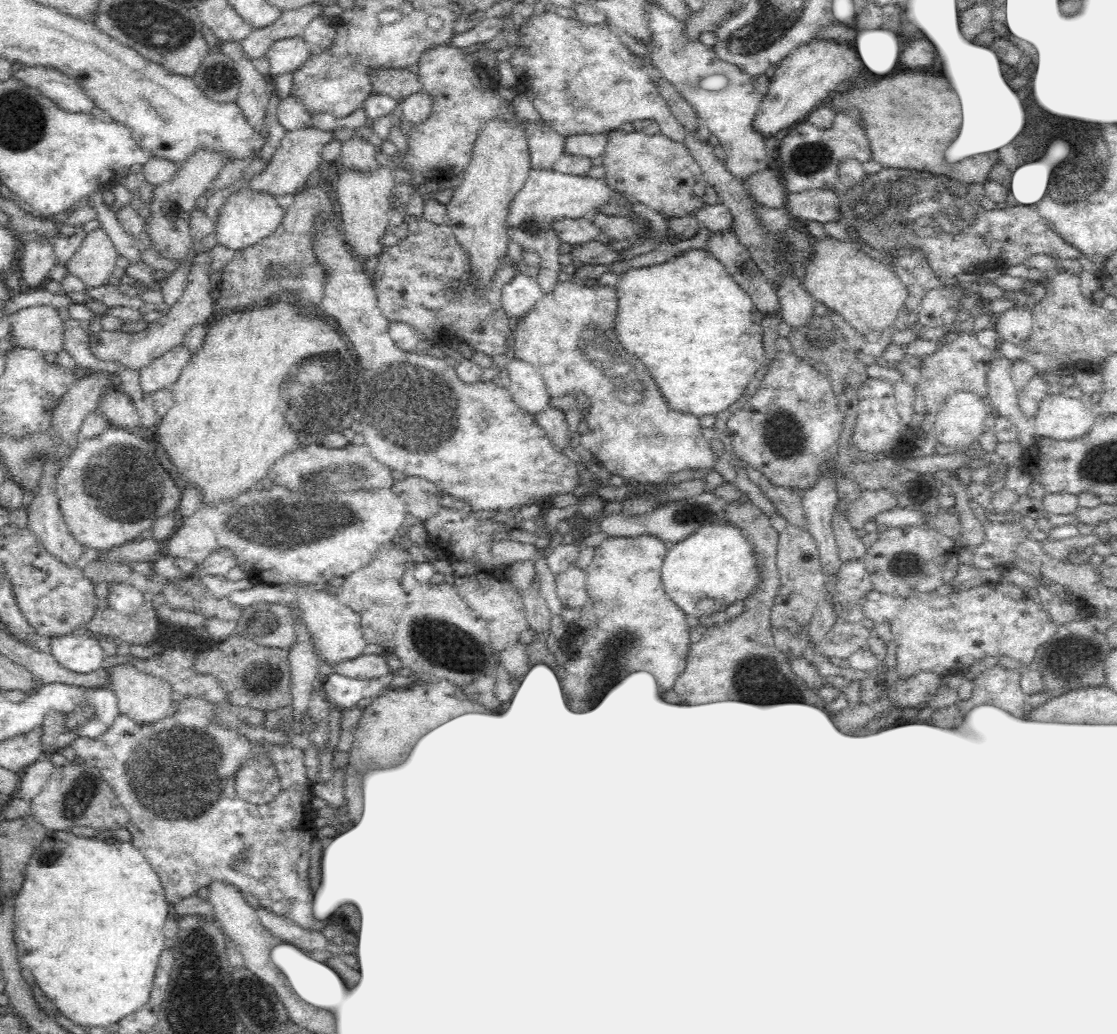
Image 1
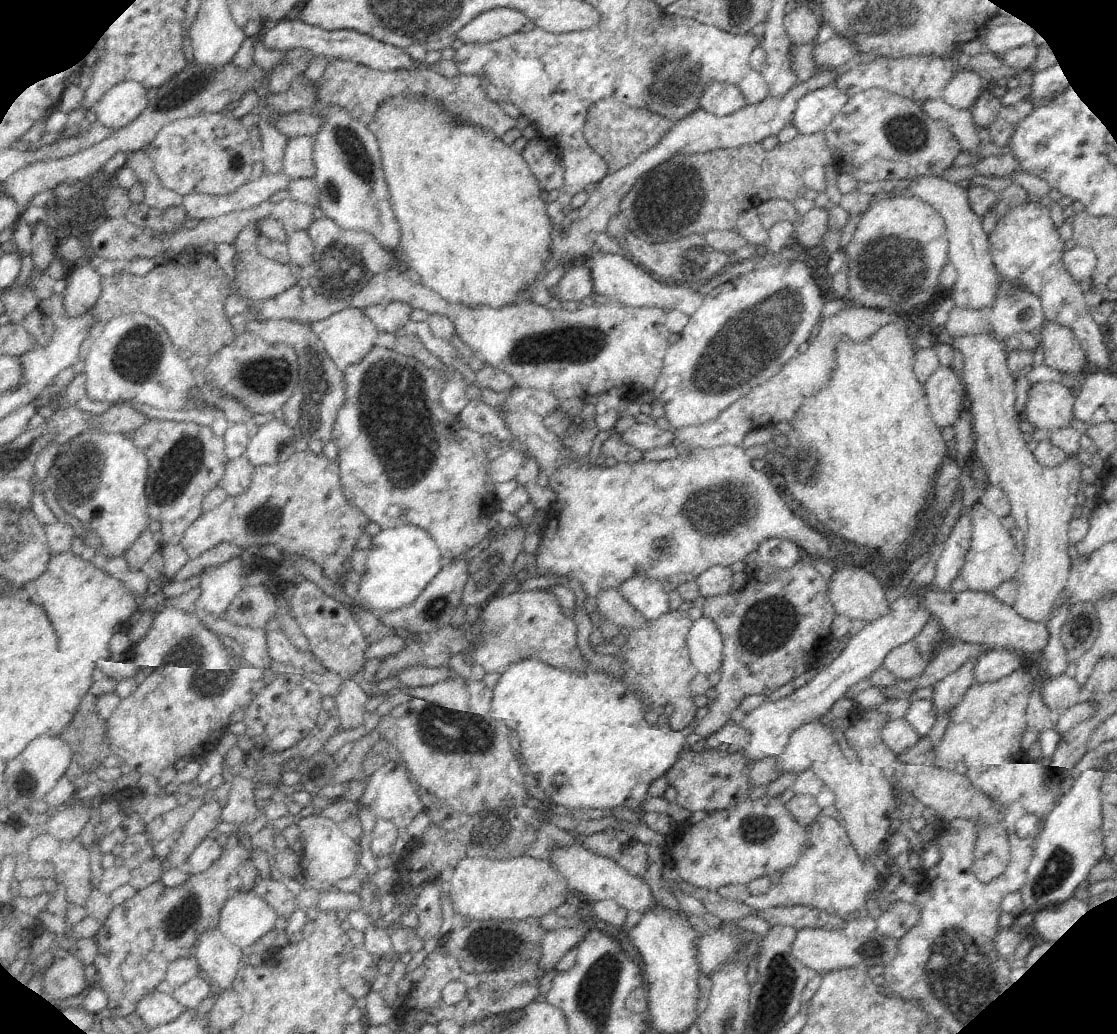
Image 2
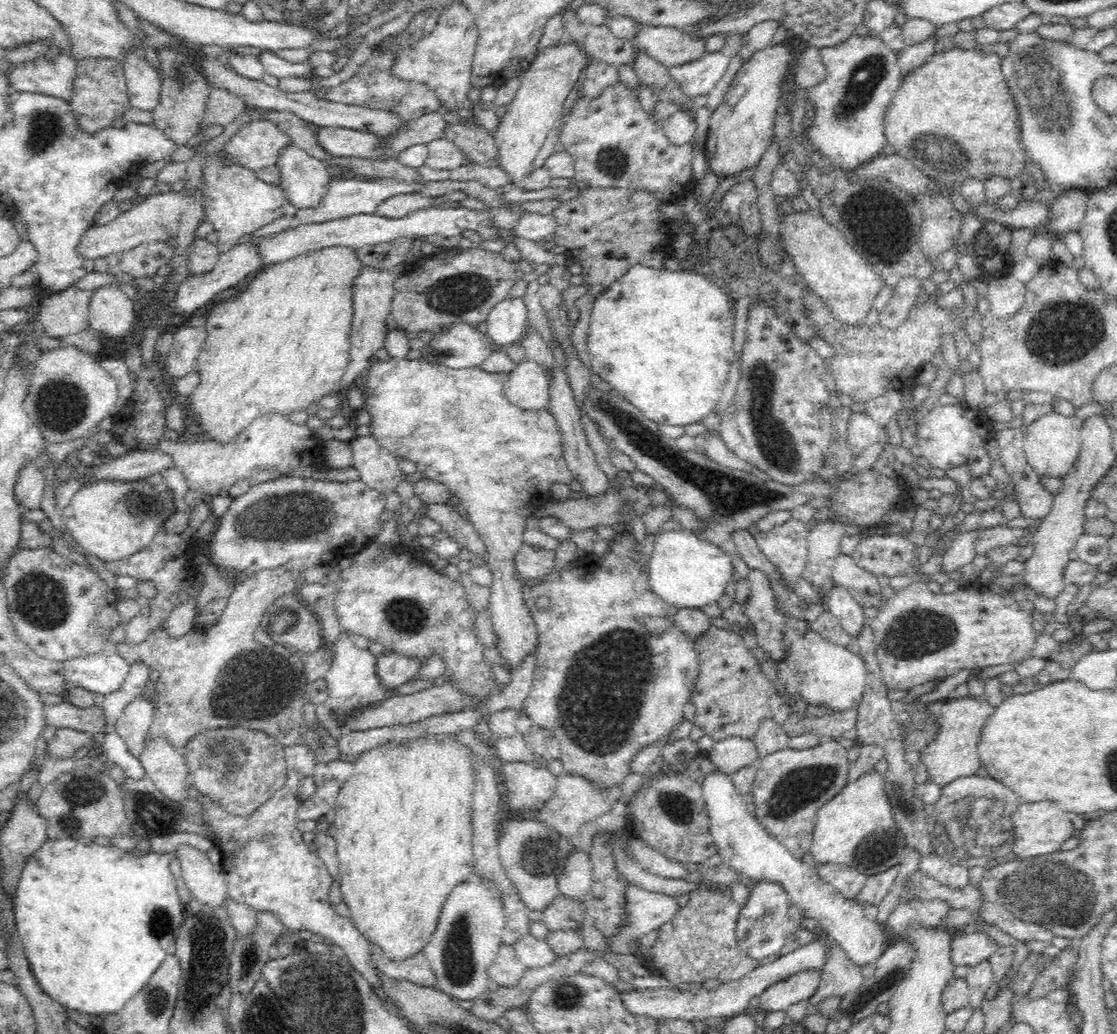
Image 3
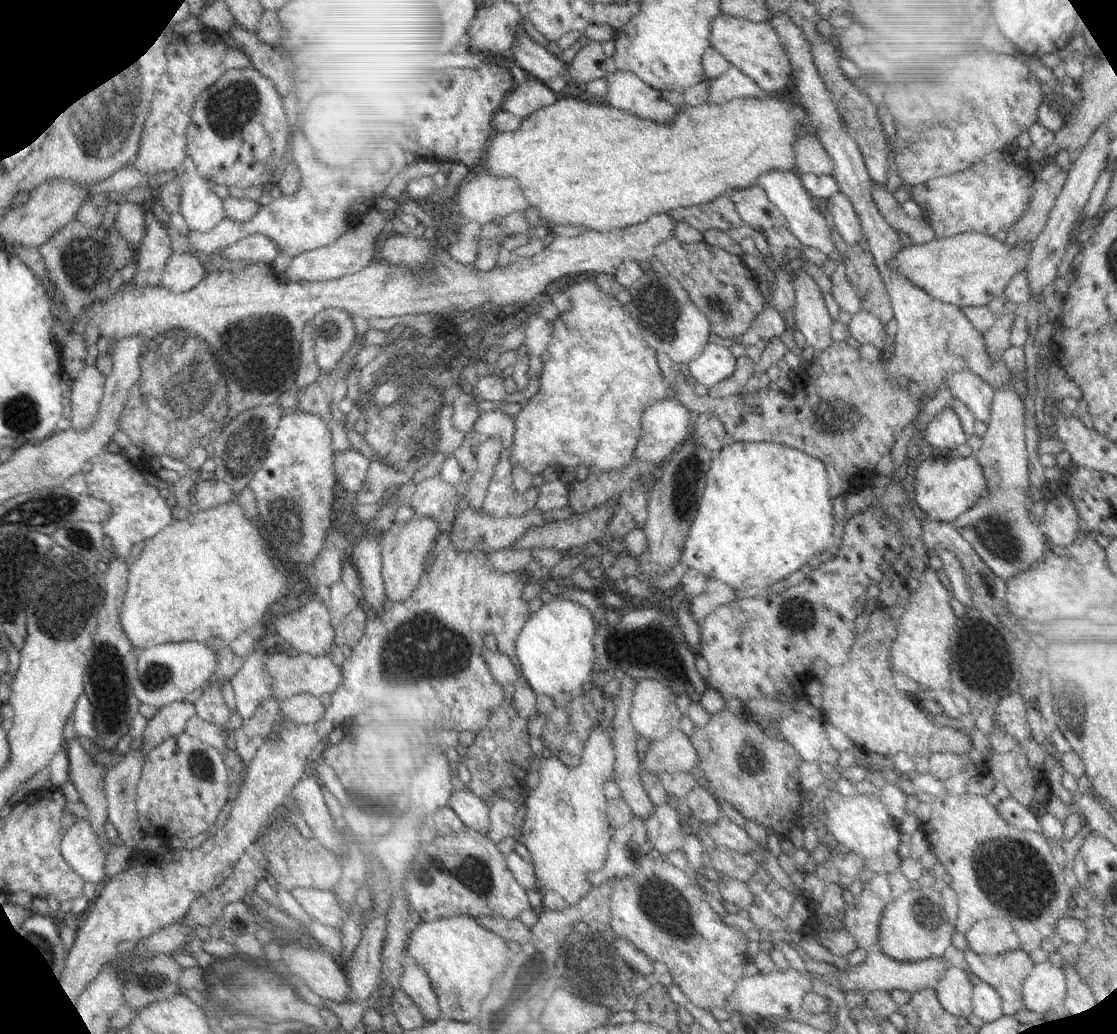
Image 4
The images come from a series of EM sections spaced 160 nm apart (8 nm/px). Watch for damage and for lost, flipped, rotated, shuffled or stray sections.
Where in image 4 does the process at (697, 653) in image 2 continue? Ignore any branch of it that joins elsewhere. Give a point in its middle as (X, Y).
(716, 363)

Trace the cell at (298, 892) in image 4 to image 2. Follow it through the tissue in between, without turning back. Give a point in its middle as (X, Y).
(133, 359)

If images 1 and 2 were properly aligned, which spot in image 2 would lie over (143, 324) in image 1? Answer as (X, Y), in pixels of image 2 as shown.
(985, 397)

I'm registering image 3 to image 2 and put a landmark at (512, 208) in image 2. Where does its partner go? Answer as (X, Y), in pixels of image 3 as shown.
(372, 774)

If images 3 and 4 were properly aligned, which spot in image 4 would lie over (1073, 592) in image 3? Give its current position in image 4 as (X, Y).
(795, 1022)

